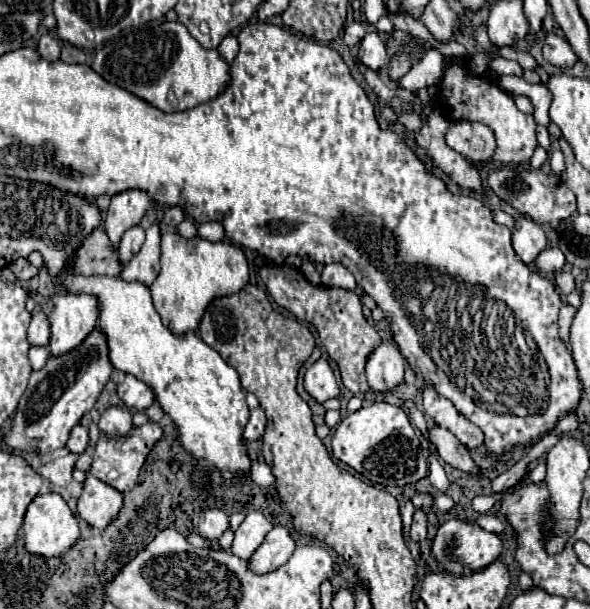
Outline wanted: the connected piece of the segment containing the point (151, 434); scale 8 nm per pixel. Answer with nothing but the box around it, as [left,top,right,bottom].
[88,422,162,492]

